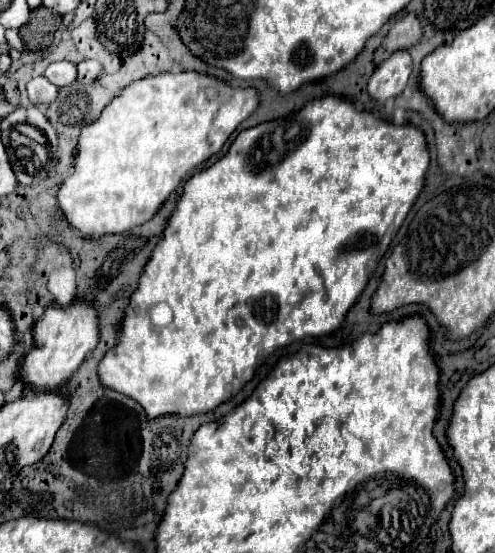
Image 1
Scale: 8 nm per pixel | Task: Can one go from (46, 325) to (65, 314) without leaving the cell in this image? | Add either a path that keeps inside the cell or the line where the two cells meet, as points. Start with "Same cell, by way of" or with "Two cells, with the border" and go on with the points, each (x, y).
Same cell, by way of (55, 320)

